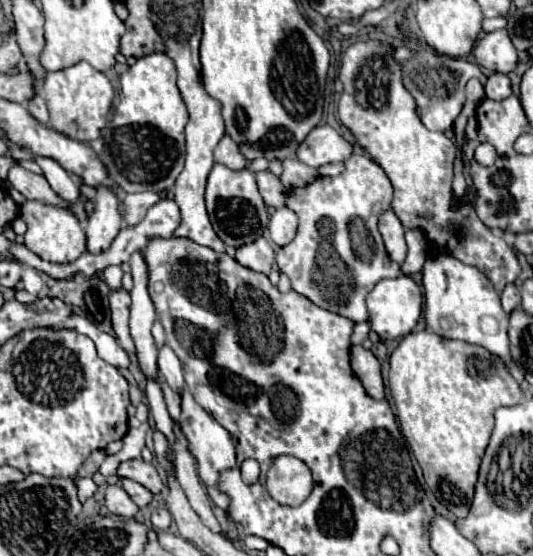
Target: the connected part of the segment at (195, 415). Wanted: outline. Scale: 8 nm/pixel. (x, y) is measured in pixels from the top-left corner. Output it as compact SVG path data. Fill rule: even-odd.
M190 391L182 393L182 415L180 415L182 431L190 443L190 451L198 461L198 475L206 487L218 487L218 479L222 471L234 467L234 441L230 433L210 415L206 413L190 395Z

